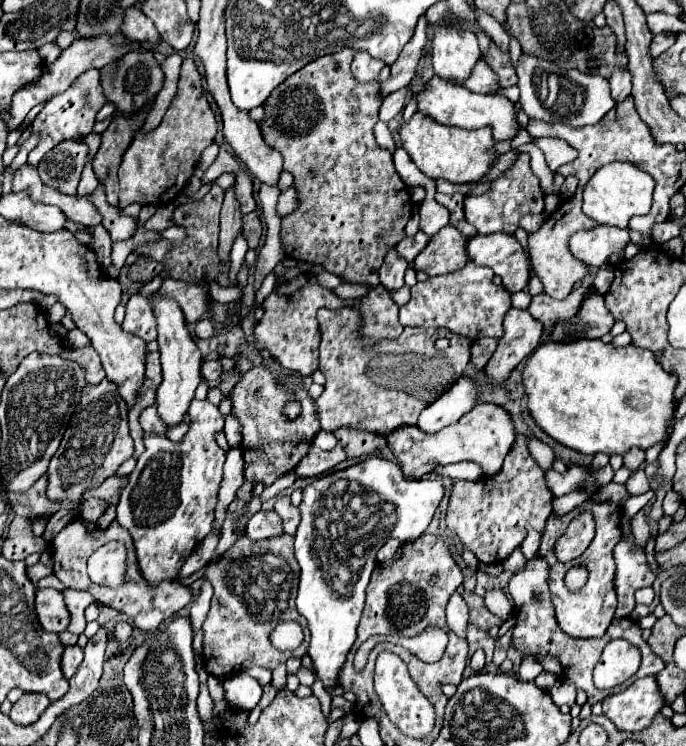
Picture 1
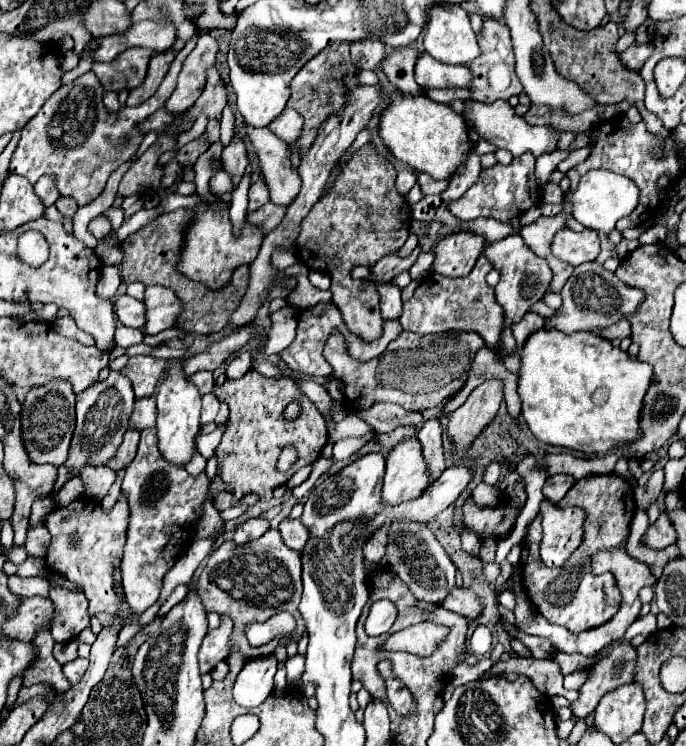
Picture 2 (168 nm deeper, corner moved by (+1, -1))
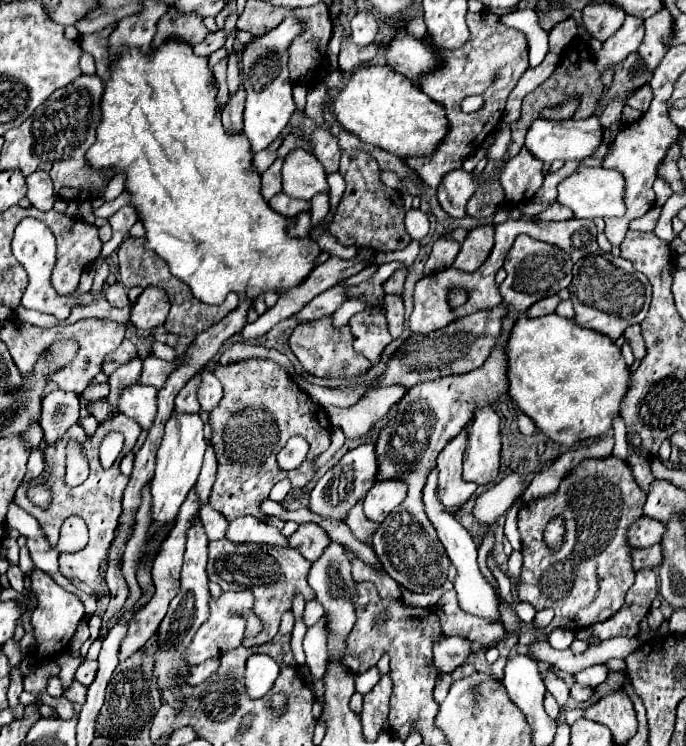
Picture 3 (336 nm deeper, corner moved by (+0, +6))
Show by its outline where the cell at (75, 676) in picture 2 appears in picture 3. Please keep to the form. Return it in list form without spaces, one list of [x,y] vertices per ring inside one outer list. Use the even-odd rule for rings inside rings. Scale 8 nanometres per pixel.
[[[85,660],[77,674],[75,674],[75,680],[81,682],[83,686],[89,686],[93,680],[95,680],[95,672],[97,672],[97,660]]]

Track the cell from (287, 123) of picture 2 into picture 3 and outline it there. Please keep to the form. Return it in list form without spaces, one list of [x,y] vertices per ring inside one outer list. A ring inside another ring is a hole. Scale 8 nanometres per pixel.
[[[295,84],[295,88],[293,88],[293,98],[295,98],[295,104],[297,104],[297,108],[303,112],[303,108],[305,108],[305,96],[307,96],[307,90],[309,90],[309,86],[307,84]]]

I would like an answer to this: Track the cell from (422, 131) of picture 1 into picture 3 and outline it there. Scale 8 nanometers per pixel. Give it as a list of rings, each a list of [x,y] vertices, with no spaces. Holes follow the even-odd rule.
[[[391,66],[357,68],[335,96],[331,112],[335,120],[361,142],[379,146],[399,158],[429,156],[449,130],[443,108],[425,96],[411,80],[393,72]]]

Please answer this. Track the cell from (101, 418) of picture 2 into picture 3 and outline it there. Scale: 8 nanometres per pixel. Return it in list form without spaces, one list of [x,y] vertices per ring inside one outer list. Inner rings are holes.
[[[129,360],[127,364],[119,366],[111,376],[109,376],[109,384],[111,384],[111,392],[107,396],[107,402],[111,406],[117,406],[119,402],[119,394],[123,388],[127,386],[133,386],[139,378],[139,372],[141,372],[141,360]]]

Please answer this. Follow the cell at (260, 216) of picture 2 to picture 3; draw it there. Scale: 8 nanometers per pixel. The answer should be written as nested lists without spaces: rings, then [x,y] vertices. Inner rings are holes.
[[[279,192],[277,196],[273,196],[271,200],[269,200],[269,206],[275,210],[275,212],[279,212],[279,214],[283,214],[283,216],[297,216],[299,212],[309,212],[311,210],[311,202],[307,200],[295,200],[295,198],[291,198],[291,196],[287,196],[287,194],[283,194],[283,192]]]

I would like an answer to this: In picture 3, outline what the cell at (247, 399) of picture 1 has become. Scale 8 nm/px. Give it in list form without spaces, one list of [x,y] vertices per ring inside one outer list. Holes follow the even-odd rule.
[[[241,360],[227,366],[217,364],[213,374],[223,384],[223,398],[209,414],[209,424],[213,430],[211,446],[215,448],[217,464],[219,464],[217,480],[213,484],[209,504],[213,506],[213,510],[221,512],[227,520],[235,520],[239,516],[255,516],[257,520],[269,522],[269,516],[263,514],[261,510],[261,502],[269,498],[271,488],[279,480],[285,480],[285,478],[291,480],[293,490],[305,488],[311,482],[315,474],[313,460],[329,448],[331,422],[323,406],[313,402],[289,378],[289,374],[283,368],[279,368],[279,364],[275,364],[273,360]],[[265,418],[267,418],[267,424],[269,424],[269,418],[275,420],[279,438],[271,448],[269,446],[263,448],[265,460],[263,464],[259,464],[259,454],[255,454],[255,434],[263,430]],[[291,436],[303,436],[309,442],[309,454],[299,468],[295,468],[291,474],[285,474],[275,462],[275,456],[277,456],[275,452],[279,452]]]

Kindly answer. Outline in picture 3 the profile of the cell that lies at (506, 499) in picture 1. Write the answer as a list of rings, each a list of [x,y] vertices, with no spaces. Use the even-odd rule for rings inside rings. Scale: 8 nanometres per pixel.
[[[553,518],[547,526],[547,532],[545,532],[545,540],[551,548],[561,548],[561,542],[563,542],[563,518]]]

